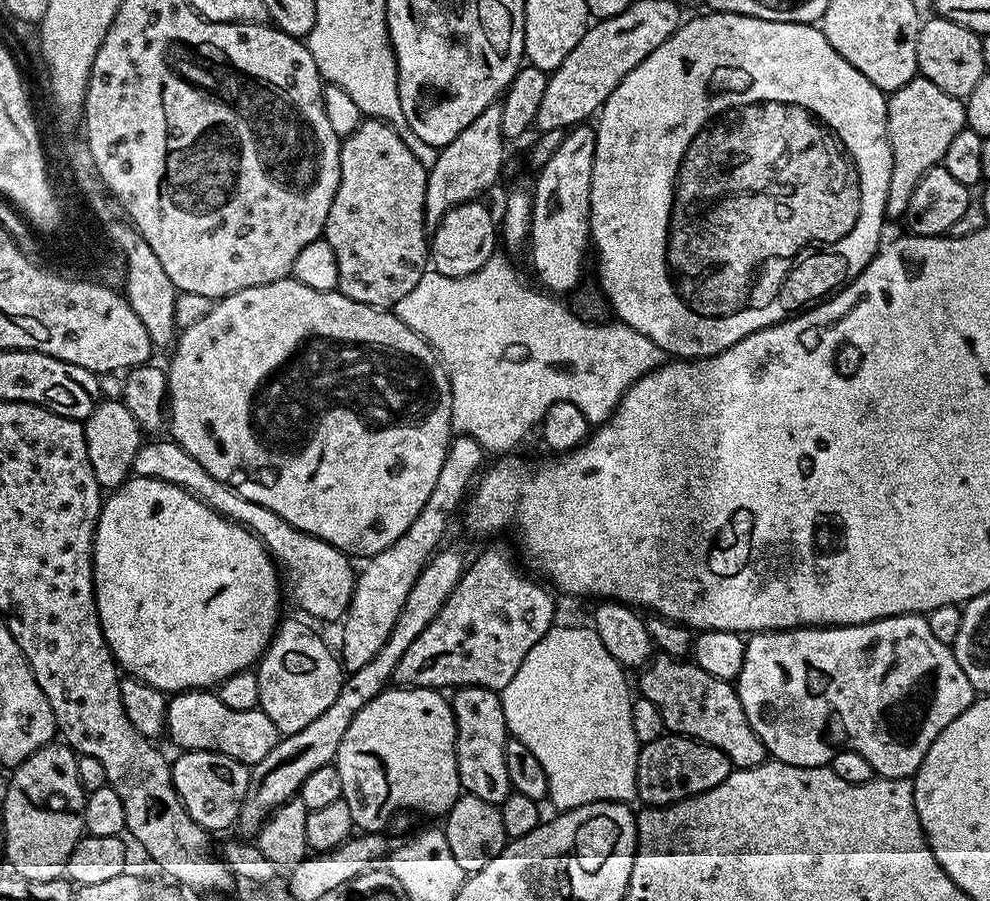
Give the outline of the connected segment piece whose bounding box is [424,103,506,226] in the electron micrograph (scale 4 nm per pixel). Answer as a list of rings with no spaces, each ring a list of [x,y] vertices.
[[[499,103],[486,106],[454,142],[440,149],[434,166],[428,169],[426,182],[426,206],[424,222],[429,226],[439,224],[440,219],[450,209],[459,204],[475,201],[496,179],[504,168],[504,147],[506,141],[502,134],[502,110]]]

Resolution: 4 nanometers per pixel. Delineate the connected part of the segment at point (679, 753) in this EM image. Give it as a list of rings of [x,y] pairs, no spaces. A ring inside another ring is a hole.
[[[665,734],[640,749],[636,771],[636,795],[639,803],[644,803],[648,808],[664,808],[668,804],[695,798],[703,792],[712,792],[718,782],[726,782],[733,770],[730,758],[726,758],[722,750],[691,740],[689,736]]]

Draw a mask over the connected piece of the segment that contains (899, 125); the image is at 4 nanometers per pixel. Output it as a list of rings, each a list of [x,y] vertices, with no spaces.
[[[917,74],[913,80],[906,82],[906,86],[887,97],[888,102],[888,141],[892,147],[892,169],[890,170],[890,186],[886,198],[885,217],[903,217],[906,206],[910,206],[910,194],[914,194],[914,186],[918,186],[925,174],[931,168],[937,167],[946,154],[946,146],[954,142],[954,138],[966,126],[964,118],[965,101],[959,96],[946,94],[946,90],[938,90],[934,82]]]

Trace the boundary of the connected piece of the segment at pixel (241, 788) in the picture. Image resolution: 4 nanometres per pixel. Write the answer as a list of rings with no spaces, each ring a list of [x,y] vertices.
[[[181,751],[179,755],[177,760],[171,761],[172,781],[190,818],[194,818],[198,826],[207,828],[212,834],[230,827],[231,824],[235,825],[240,819],[242,802],[246,798],[249,765],[217,752]]]

